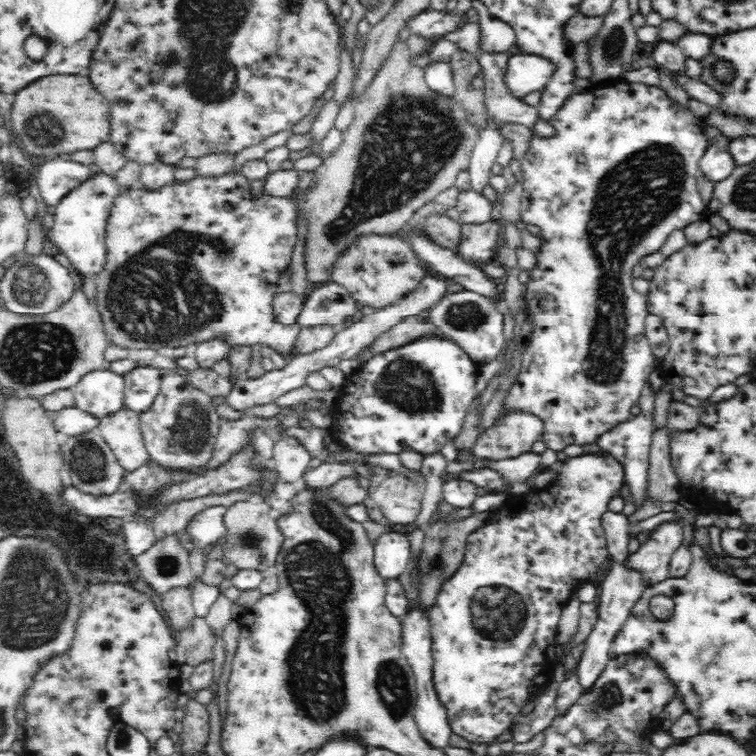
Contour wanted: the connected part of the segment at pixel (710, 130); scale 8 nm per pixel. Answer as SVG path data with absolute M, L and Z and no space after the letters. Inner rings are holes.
M702 125L706 135L706 152L699 160L699 169L712 182L726 180L737 167L729 151L729 140L716 126Z

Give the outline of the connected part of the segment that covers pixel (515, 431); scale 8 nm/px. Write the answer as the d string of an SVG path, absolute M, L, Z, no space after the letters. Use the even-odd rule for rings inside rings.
M518 412L511 419L510 415L497 417L490 431L481 433L481 436L472 446L472 456L476 459L504 460L506 458L516 458L521 454L530 452L534 442L543 441L544 422L535 414L529 412Z

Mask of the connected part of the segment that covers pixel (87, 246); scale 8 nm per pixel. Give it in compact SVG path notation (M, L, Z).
M100 170L82 180L74 190L70 190L54 208L54 225L50 229L51 240L58 246L61 254L68 258L79 274L92 274L102 270L106 262L107 222L114 206L115 198L122 189L110 176Z

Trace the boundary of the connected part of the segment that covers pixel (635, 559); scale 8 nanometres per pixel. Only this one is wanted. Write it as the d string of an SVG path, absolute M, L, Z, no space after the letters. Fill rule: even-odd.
M680 519L662 522L651 531L648 540L629 555L627 566L639 570L650 586L670 577L669 564L675 550L685 543Z

